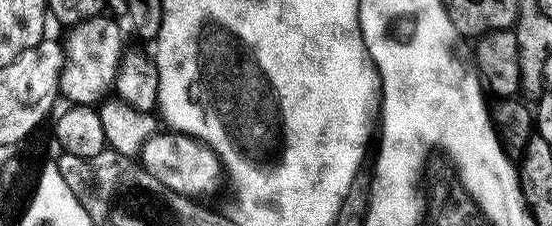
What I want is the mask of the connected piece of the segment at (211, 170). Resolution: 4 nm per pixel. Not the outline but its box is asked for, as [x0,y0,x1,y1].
[138,131,225,199]

